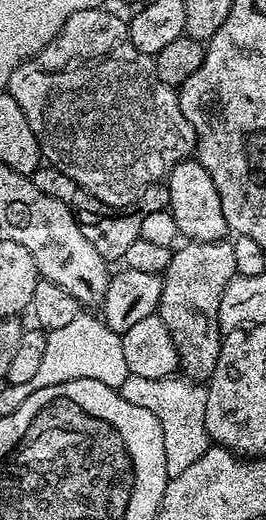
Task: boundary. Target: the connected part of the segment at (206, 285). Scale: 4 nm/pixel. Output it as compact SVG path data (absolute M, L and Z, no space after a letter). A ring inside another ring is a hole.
M231 240L183 242L171 253L169 266L161 273L161 302L157 315L169 329L173 346L177 346L179 368L184 377L196 382L210 381L223 345L219 331L219 307L225 286L237 275Z

